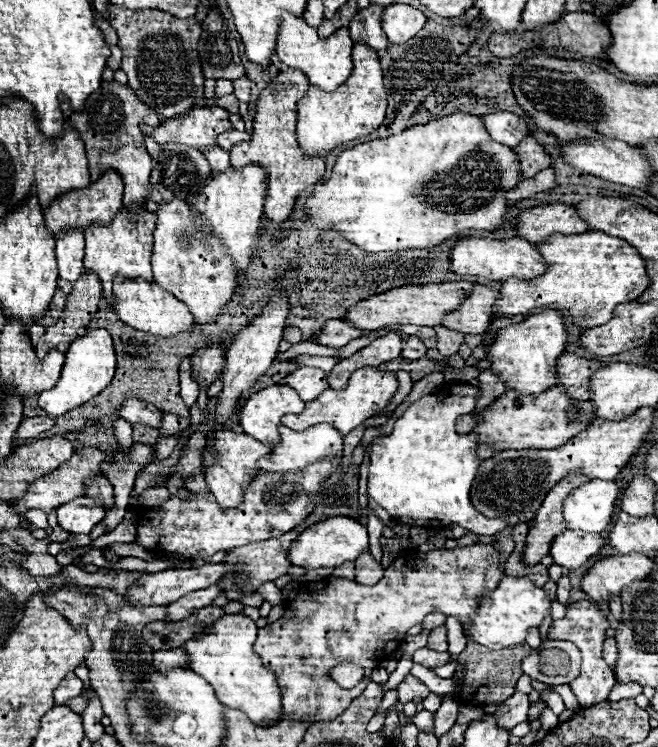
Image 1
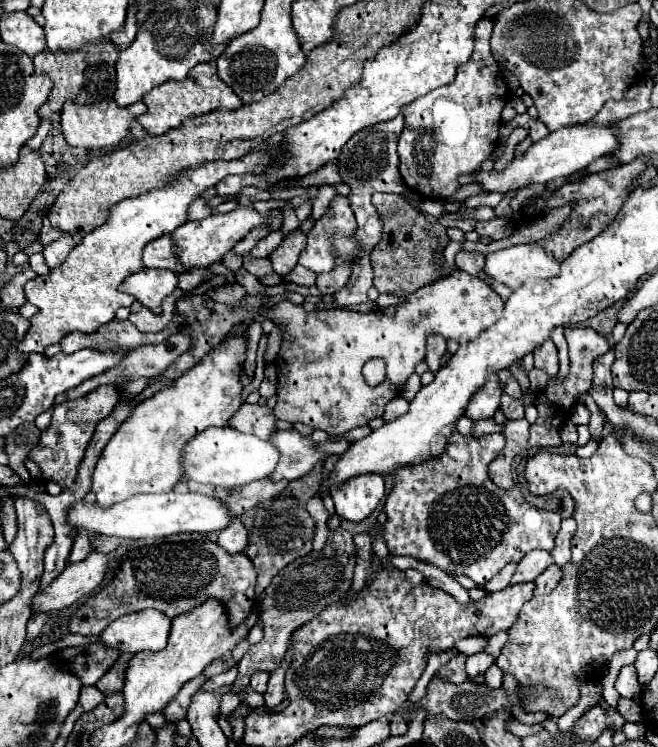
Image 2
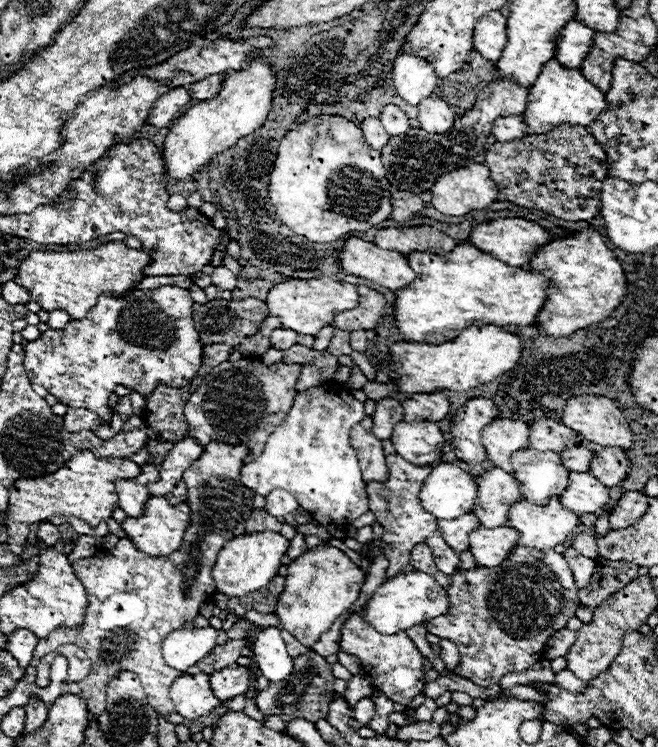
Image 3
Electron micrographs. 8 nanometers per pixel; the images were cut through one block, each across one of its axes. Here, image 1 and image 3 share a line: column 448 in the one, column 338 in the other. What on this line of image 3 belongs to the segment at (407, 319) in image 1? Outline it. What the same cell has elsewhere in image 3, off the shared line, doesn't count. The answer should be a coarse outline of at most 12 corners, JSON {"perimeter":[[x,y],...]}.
{"perimeter":[[328,276],[276,284],[268,314],[316,336],[358,306],[354,284]]}

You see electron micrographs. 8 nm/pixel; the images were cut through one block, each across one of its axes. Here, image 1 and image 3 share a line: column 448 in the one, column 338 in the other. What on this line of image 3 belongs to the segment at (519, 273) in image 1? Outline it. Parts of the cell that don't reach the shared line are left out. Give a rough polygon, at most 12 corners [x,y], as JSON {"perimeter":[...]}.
{"perimeter":[[360,238],[344,242],[344,274],[392,292],[414,280],[406,256]]}

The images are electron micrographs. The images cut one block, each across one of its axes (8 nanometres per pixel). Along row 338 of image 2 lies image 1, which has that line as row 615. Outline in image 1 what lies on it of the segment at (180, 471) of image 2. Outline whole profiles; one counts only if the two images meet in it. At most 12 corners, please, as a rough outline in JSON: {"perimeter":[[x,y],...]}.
{"perimeter":[[226,614],[188,640],[188,668],[226,708],[280,718],[280,688],[252,650],[256,624]]}

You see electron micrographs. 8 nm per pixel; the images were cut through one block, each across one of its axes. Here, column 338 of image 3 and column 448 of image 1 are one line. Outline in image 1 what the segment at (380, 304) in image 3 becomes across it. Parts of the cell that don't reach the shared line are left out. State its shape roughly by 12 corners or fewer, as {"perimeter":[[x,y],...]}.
{"perimeter":[[476,284],[442,324],[462,334],[484,334],[496,290]]}

